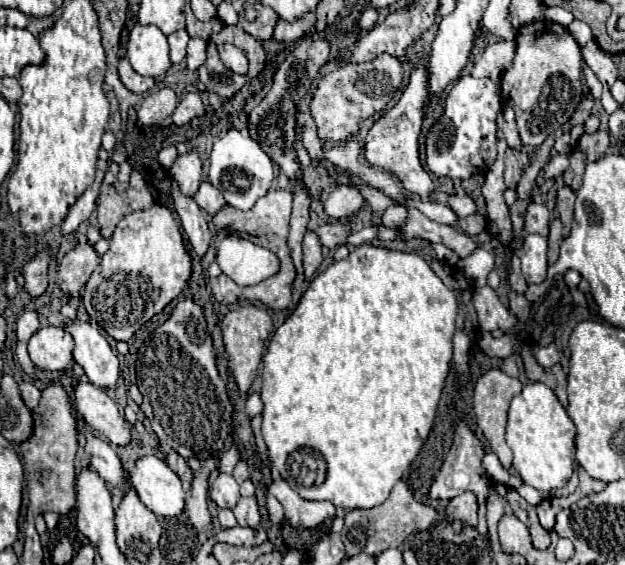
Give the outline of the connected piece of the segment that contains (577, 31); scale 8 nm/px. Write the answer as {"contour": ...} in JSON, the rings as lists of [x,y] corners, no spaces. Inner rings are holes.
{"contour":[[[575,19],[567,29],[569,29],[569,33],[575,37],[575,41],[577,41],[579,45],[585,45],[585,43],[591,39],[591,29],[587,27],[587,23],[583,23],[583,21],[579,21],[579,19]]]}

